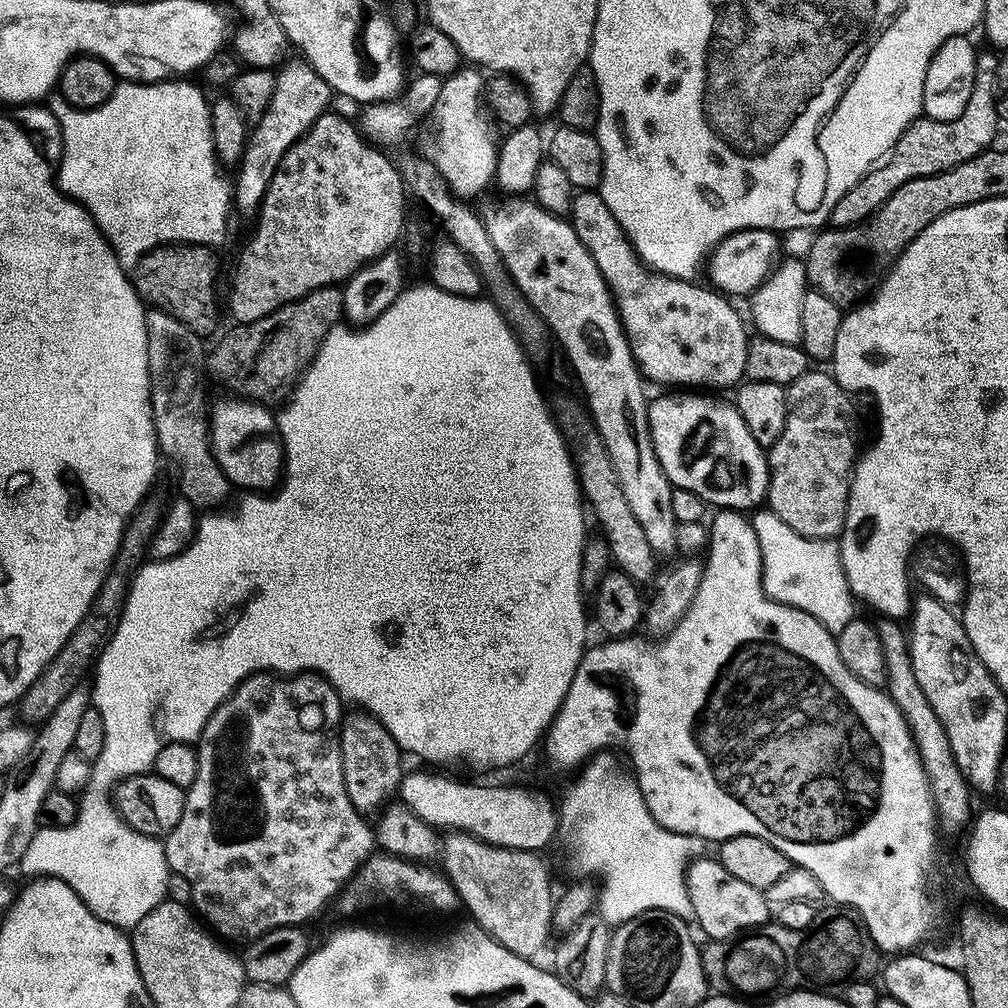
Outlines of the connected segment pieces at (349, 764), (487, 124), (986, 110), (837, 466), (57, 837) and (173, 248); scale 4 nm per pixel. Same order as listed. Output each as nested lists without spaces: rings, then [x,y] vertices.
[[[352,710],[343,717],[340,726],[340,753],[342,754],[342,778],[346,782],[346,794],[361,814],[379,813],[397,795],[400,778],[406,768],[400,765],[402,750],[398,742],[378,722],[372,713]]]
[[[461,66],[443,77],[443,81],[442,91],[430,113],[430,120],[436,127],[436,140],[429,142],[426,156],[449,188],[457,196],[468,198],[475,188],[484,188],[488,183],[491,185],[496,175],[498,135],[486,111],[486,76],[479,67]]]
[[[981,51],[976,57],[976,73],[974,74],[974,90],[970,90],[970,102],[966,102],[966,110],[958,114],[950,122],[938,122],[927,118],[917,118],[908,125],[908,129],[898,138],[898,142],[888,153],[883,162],[877,163],[868,169],[868,173],[838,202],[834,202],[834,210],[830,217],[831,227],[853,228],[860,224],[898,186],[910,182],[914,178],[922,178],[930,174],[938,174],[942,170],[950,170],[978,154],[987,152],[993,147],[996,136],[996,127],[1002,124],[998,110],[996,109],[996,71],[1000,65],[1000,56],[995,51]]]
[[[809,370],[788,389],[788,417],[782,438],[767,449],[767,507],[790,530],[815,540],[830,540],[844,531],[848,490],[854,471],[852,428],[848,425],[849,393],[831,371]]]
[[[80,814],[65,828],[37,827],[18,868],[28,878],[61,880],[76,891],[94,915],[121,930],[131,930],[165,900],[170,873],[163,843],[155,836],[135,832],[115,814]]]
[[[163,244],[138,262],[134,269],[134,283],[145,305],[174,314],[182,326],[190,326],[201,338],[216,328],[222,312],[222,300],[216,297],[216,283],[220,280],[220,260],[206,244]]]

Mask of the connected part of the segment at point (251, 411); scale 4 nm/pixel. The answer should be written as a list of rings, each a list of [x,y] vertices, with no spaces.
[[[228,398],[211,405],[208,421],[208,443],[229,485],[260,494],[279,485],[284,474],[284,444],[271,407],[254,400]]]

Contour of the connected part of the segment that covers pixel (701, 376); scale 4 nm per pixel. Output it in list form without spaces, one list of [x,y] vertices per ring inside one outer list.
[[[580,190],[573,195],[570,223],[582,246],[590,250],[590,258],[598,262],[598,270],[608,283],[620,325],[645,381],[681,384],[684,390],[732,390],[745,379],[749,325],[746,320],[744,325],[729,297],[703,283],[678,280],[652,271],[637,256],[599,191]]]

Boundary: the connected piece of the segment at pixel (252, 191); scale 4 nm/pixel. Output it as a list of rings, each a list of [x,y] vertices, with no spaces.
[[[297,61],[279,69],[274,98],[270,98],[266,114],[262,114],[262,118],[255,121],[251,129],[248,144],[244,147],[244,157],[238,165],[240,177],[235,177],[234,180],[234,208],[237,213],[259,212],[260,203],[264,200],[276,167],[280,165],[290,146],[294,146],[294,142],[298,142],[307,134],[310,126],[323,112],[329,111],[331,104],[328,103],[334,100],[334,93],[326,81],[307,64],[307,61]]]

